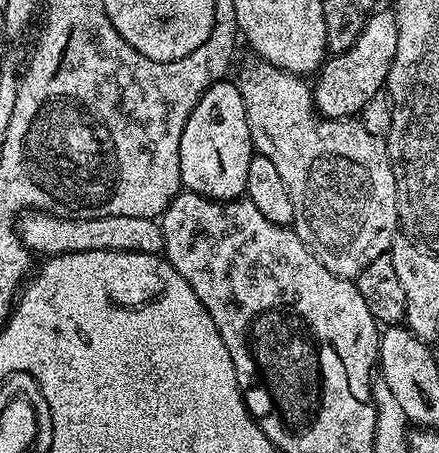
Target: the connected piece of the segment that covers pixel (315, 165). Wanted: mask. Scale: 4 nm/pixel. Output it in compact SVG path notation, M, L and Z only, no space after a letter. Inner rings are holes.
M263 61L248 63L234 79L246 105L246 125L250 125L252 146L270 157L278 169L282 182L294 201L294 221L291 226L296 236L334 273L343 279L355 280L357 275L374 261L392 250L392 241L398 235L396 208L396 178L390 161L388 144L383 139L366 133L355 118L326 119L312 100L312 87L301 76L278 69Z

